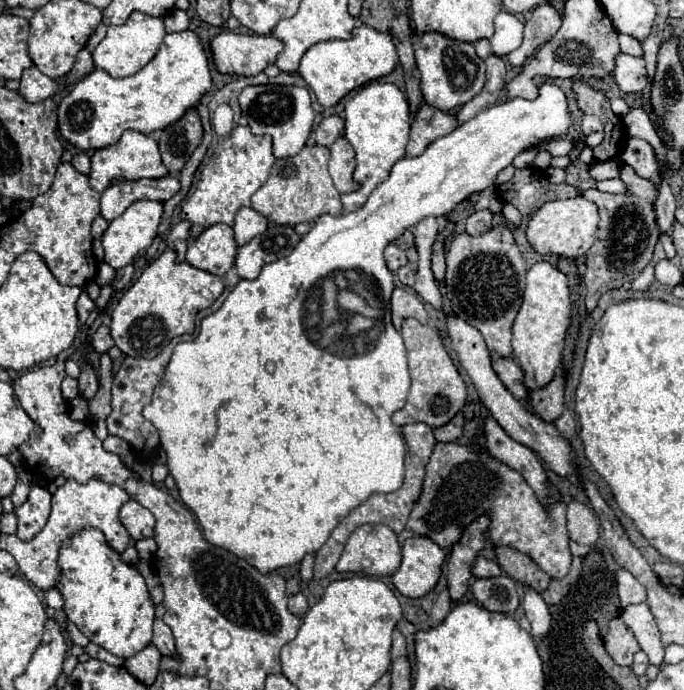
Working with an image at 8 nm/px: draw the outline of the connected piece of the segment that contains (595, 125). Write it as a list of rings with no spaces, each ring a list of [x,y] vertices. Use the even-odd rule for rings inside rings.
[[[586,115],[584,117],[584,121],[582,121],[582,133],[584,135],[590,135],[590,133],[594,133],[594,131],[602,131],[604,127],[602,127],[602,121],[598,119],[598,117],[594,117],[594,115]]]

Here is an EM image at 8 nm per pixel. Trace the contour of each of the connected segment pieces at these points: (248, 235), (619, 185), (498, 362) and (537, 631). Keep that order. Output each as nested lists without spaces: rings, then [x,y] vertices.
[[[244,207],[236,213],[236,223],[234,223],[234,239],[236,239],[236,245],[242,247],[246,245],[250,239],[254,239],[256,235],[264,233],[268,227],[268,221],[256,213],[254,209],[250,207]]]
[[[608,179],[608,181],[600,181],[596,185],[598,191],[608,191],[608,193],[626,193],[626,185],[622,179]]]
[[[496,357],[492,359],[492,369],[496,371],[498,379],[504,383],[504,387],[516,397],[516,399],[526,399],[528,397],[528,389],[522,383],[522,369],[514,363],[514,359],[502,359]]]
[[[526,587],[522,607],[524,607],[528,621],[532,623],[532,637],[542,639],[550,629],[550,613],[548,613],[548,605],[544,603],[542,595],[536,589]]]

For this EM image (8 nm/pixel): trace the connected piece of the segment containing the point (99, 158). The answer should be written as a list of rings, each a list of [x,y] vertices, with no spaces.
[[[126,131],[116,145],[94,151],[92,171],[90,171],[88,179],[90,179],[90,185],[102,193],[104,189],[108,189],[112,185],[112,181],[132,181],[132,179],[142,179],[142,177],[160,179],[166,175],[168,175],[168,169],[164,167],[164,163],[160,159],[158,143],[150,135],[144,135],[138,131]]]

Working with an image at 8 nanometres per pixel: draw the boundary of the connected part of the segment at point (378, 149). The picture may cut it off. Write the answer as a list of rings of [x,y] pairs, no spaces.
[[[368,83],[358,89],[358,93],[346,103],[346,131],[344,137],[356,151],[356,169],[354,169],[354,181],[360,183],[360,189],[342,193],[342,205],[344,211],[356,211],[360,209],[374,187],[382,183],[390,167],[406,155],[406,143],[410,133],[410,111],[406,95],[392,83]]]

